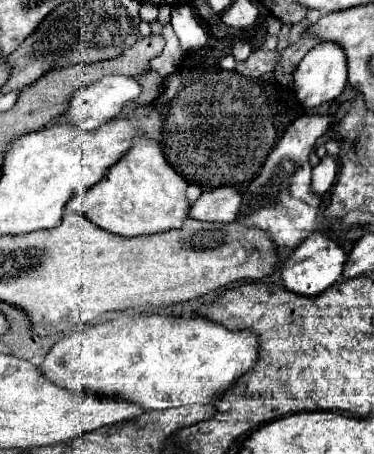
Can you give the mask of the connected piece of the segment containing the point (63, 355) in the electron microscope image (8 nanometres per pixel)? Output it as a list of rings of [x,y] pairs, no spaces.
[[[122,311],[112,321],[92,325],[62,337],[40,365],[42,373],[60,387],[78,393],[116,395],[144,409],[170,409],[184,405],[206,405],[218,399],[258,361],[258,335],[248,329],[226,329],[208,317],[176,317],[162,313],[132,313]]]

